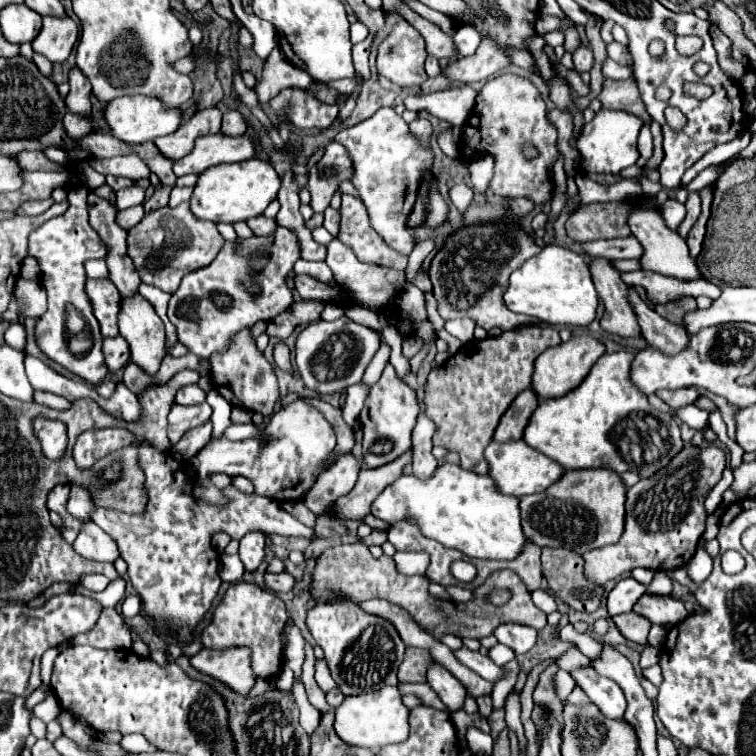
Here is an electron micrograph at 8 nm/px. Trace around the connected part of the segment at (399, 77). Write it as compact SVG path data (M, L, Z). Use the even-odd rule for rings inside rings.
M400 22L380 44L378 74L398 86L418 86L428 78L424 70L426 56L422 34L408 22Z

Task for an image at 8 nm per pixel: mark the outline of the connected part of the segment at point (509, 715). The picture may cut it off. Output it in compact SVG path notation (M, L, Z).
M512 692L506 700L506 724L508 724L508 730L516 734L518 748L524 754L526 748L528 748L528 740L524 736L524 726L522 726L522 720L520 720L520 698L518 698L516 692Z

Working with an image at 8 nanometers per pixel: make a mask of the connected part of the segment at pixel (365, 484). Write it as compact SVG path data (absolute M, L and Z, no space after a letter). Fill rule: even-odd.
M410 450L382 468L362 468L360 478L352 492L336 502L334 506L336 516L344 520L344 518L364 518L366 514L370 514L372 500L376 500L376 496L386 486L390 486L394 480L398 480L398 476L402 476L406 464L410 464Z

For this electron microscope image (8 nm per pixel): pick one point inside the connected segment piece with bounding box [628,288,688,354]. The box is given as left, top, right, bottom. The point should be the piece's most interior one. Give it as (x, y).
(660, 333)

